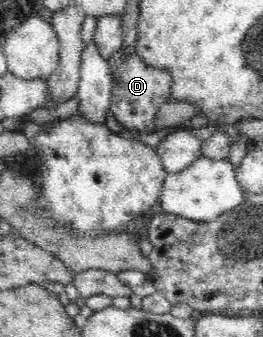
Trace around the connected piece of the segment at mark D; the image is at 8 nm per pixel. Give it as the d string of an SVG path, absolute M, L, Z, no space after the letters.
M116 50L108 58L110 72L113 78L113 96L111 111L114 118L128 131L138 130L140 133L155 132L155 115L162 104L170 99L172 79L167 70L148 66L138 53L123 54L123 50Z

